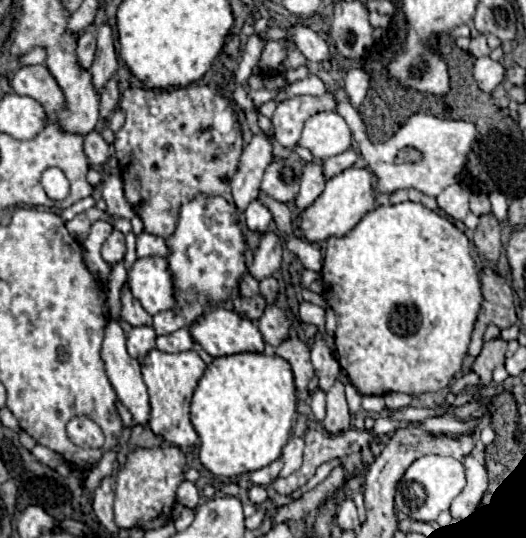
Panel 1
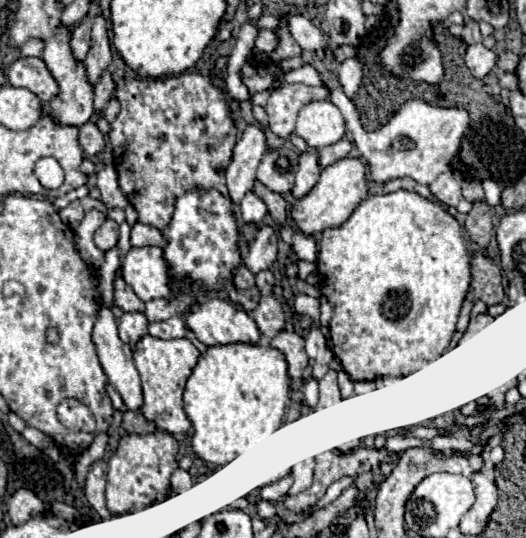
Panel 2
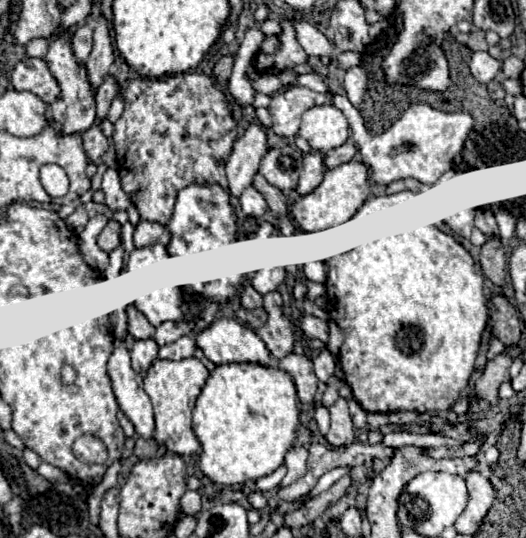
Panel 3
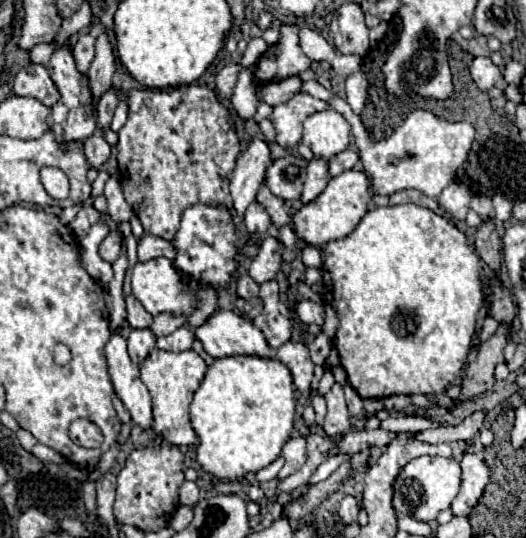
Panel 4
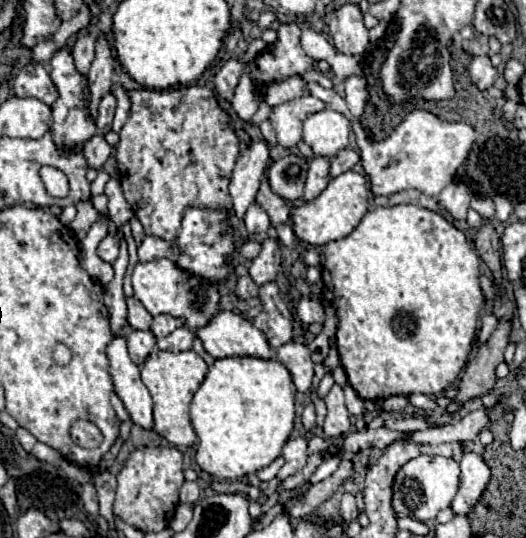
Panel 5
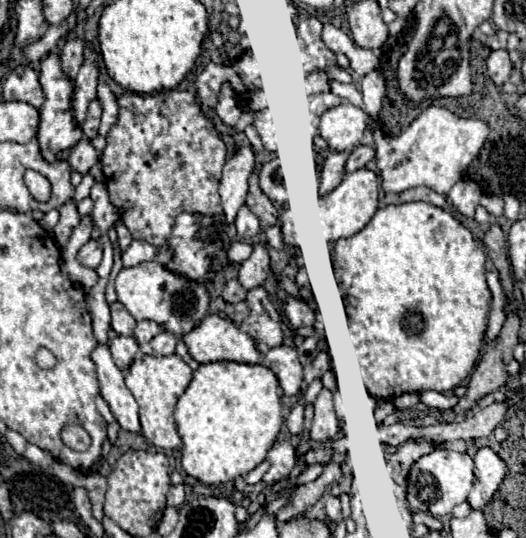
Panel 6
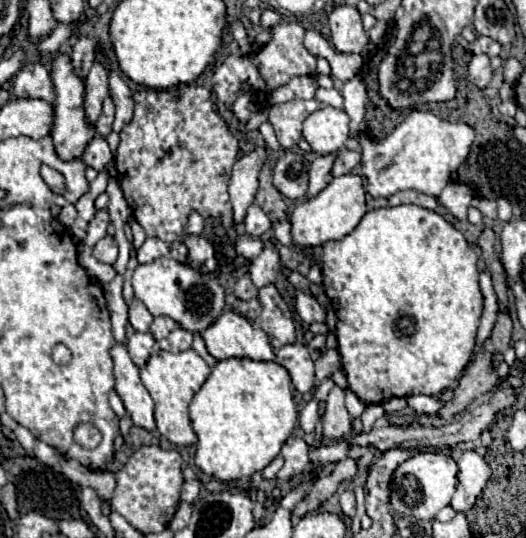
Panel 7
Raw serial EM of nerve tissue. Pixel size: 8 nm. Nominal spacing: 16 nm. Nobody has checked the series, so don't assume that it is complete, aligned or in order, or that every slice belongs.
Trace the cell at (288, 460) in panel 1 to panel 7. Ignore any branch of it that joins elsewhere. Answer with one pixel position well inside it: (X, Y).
(296, 456)

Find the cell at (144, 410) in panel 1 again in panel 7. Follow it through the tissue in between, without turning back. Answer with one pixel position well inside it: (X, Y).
(140, 406)

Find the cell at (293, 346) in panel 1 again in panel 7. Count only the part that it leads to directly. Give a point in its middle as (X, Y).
(296, 360)

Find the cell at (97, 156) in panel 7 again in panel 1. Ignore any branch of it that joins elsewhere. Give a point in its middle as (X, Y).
(96, 149)

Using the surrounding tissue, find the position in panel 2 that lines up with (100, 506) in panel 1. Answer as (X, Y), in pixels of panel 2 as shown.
(91, 490)

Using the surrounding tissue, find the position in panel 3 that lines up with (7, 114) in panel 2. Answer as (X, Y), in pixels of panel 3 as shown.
(11, 119)

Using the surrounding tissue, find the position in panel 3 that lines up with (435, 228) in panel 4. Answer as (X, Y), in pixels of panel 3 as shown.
(440, 245)

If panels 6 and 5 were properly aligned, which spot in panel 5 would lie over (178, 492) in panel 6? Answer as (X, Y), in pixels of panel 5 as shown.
(192, 488)

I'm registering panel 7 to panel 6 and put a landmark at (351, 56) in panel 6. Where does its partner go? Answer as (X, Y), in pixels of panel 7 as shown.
(332, 61)

